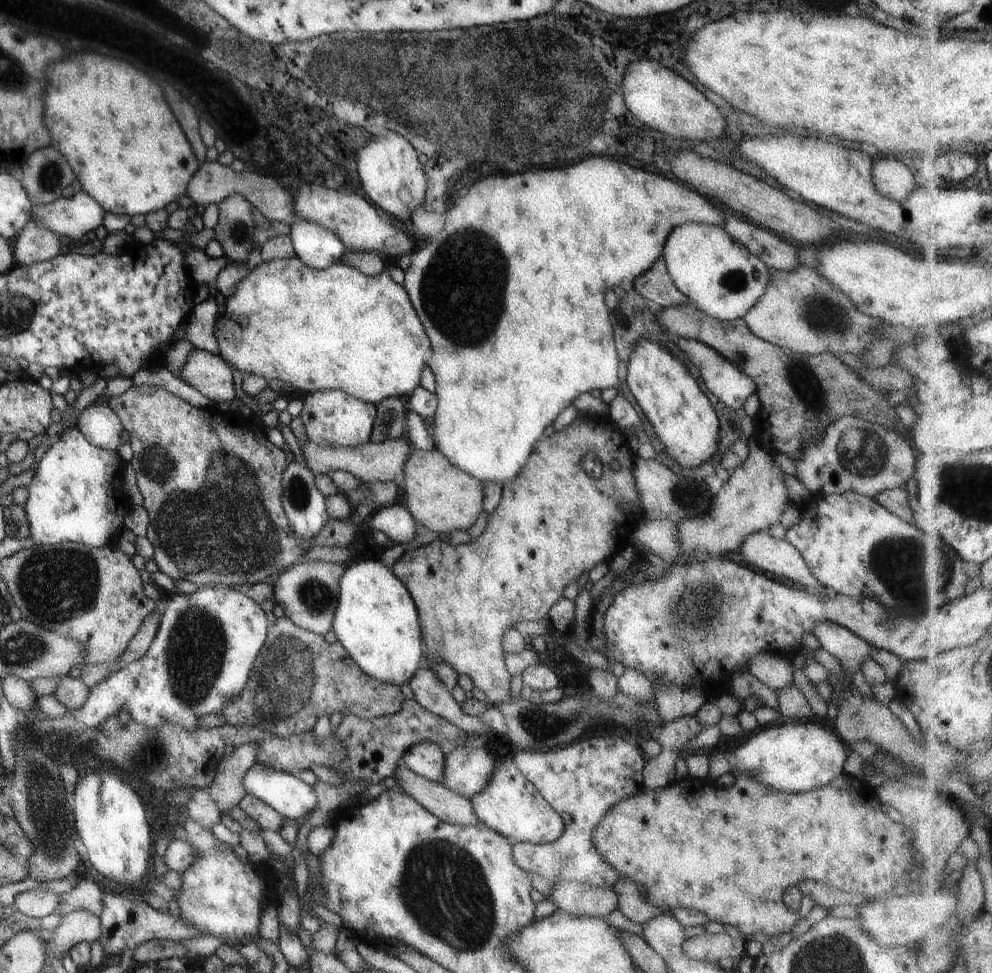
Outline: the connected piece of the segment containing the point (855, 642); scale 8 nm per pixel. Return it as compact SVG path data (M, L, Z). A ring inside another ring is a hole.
M819 622L813 626L811 634L819 641L821 649L839 661L845 684L850 682L854 672L857 672L863 658L870 656L871 644L838 624Z

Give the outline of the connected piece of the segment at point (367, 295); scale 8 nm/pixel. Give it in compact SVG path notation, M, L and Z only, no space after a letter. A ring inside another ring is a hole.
M294 255L289 259L276 259L265 263L255 261L248 274L237 284L235 292L230 298L225 299L223 307L218 310L214 323L214 336L218 340L221 358L234 369L235 373L256 375L265 381L270 379L281 380L299 392L313 393L336 389L345 392L358 400L375 405L382 399L396 397L405 400L419 385L423 367L432 356L430 341L427 339L421 322L415 315L413 306L405 290L395 284L388 274L388 268L377 275L365 275L347 264L336 263L325 269L311 269L301 263Z

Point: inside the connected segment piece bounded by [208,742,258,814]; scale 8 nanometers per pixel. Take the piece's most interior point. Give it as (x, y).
(225, 790)

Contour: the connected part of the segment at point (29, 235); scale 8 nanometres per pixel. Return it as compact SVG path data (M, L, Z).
M30 219L13 244L13 264L31 265L59 255L60 237Z

